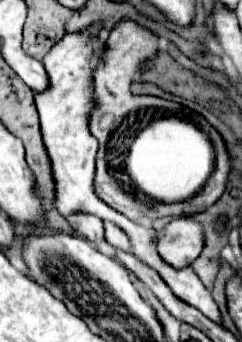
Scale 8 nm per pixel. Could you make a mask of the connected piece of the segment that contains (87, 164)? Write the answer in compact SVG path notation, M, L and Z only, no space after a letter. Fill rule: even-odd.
M91 23L83 31L67 33L43 59L43 65L49 73L51 85L45 93L35 93L35 105L39 111L39 119L41 119L43 141L45 141L47 153L53 163L53 177L55 177L55 189L57 189L55 207L65 217L73 215L73 211L85 211L89 215L97 215L99 219L111 221L117 227L121 227L131 241L133 255L141 263L153 267L181 301L197 307L203 315L221 323L219 309L217 309L211 293L205 289L205 285L197 277L197 273L191 267L185 267L185 271L173 271L173 267L165 267L165 263L161 263L161 255L157 255L157 235L159 233L155 229L135 225L123 213L111 209L95 193L95 187L93 187L95 153L97 153L99 143L89 133L89 111L93 111L93 93L89 93L89 89L93 89L93 71L95 71L101 55L105 53L105 43L99 39L101 31L103 31L103 23Z

